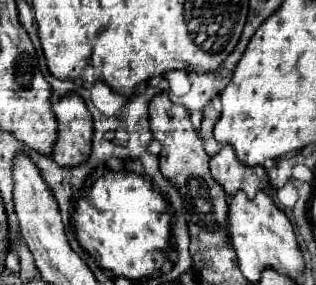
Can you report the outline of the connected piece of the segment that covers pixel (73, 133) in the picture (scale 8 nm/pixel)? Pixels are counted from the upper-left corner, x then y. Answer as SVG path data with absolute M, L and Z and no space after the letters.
M65 94L53 102L57 118L57 142L53 146L53 160L59 166L77 166L89 158L93 120L79 94Z

